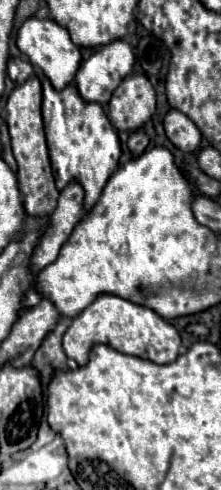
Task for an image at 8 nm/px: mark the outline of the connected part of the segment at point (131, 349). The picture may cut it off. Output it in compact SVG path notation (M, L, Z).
M102 294L72 320L70 328L64 334L64 352L78 366L86 366L90 350L96 344L106 344L122 354L146 358L156 364L170 364L178 358L180 334L172 324L164 322L154 310L132 304L112 294Z

